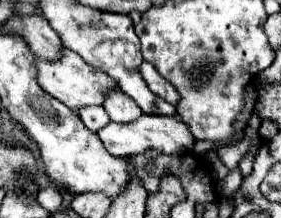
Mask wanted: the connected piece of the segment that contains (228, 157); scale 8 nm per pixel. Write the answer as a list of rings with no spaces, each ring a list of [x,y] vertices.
[[[247,130],[245,132],[245,140],[234,146],[224,146],[218,150],[218,156],[220,160],[225,164],[229,170],[233,170],[238,167],[241,158],[247,152],[247,148],[251,146],[251,138],[255,138],[257,134]]]

